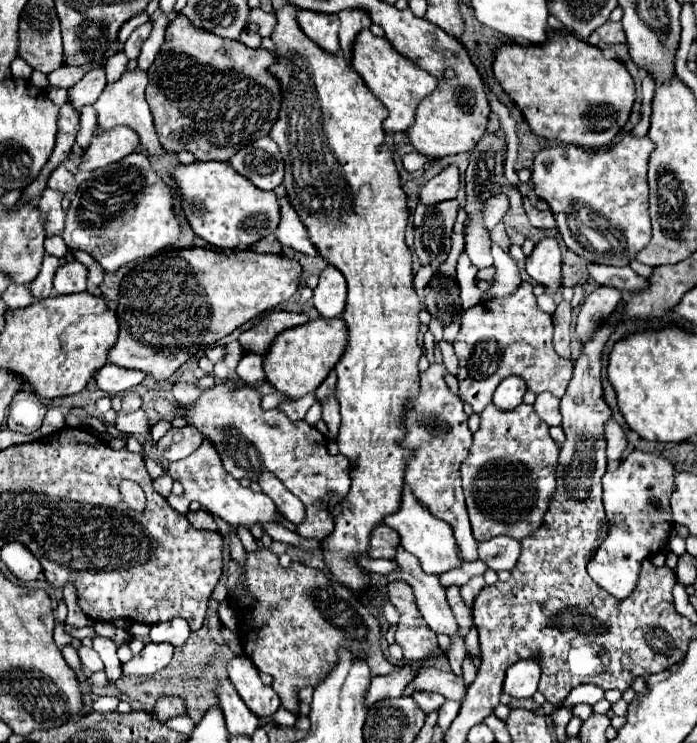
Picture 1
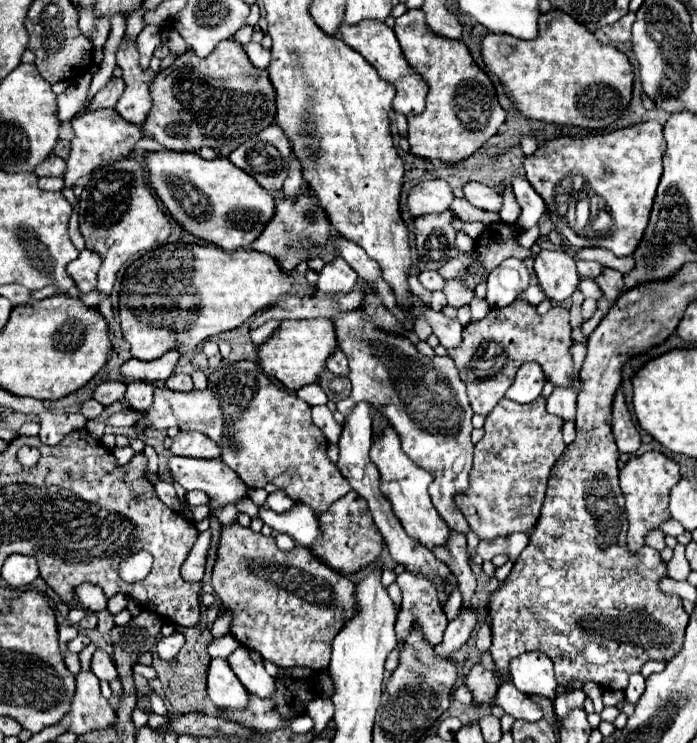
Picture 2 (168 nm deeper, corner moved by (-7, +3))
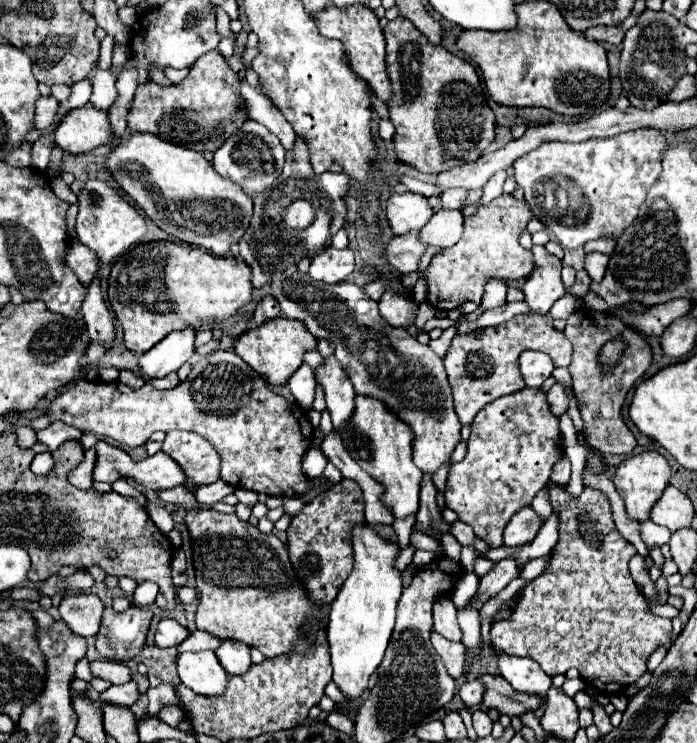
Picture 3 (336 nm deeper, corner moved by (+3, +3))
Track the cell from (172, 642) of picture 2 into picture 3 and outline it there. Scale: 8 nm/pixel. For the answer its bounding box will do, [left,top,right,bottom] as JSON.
[156,618,188,648]

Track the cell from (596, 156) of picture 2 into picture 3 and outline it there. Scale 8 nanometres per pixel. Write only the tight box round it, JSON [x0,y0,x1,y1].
[514,128,666,248]

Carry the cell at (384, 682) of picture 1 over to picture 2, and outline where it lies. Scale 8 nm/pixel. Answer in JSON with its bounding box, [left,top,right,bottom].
[436,606,478,658]

